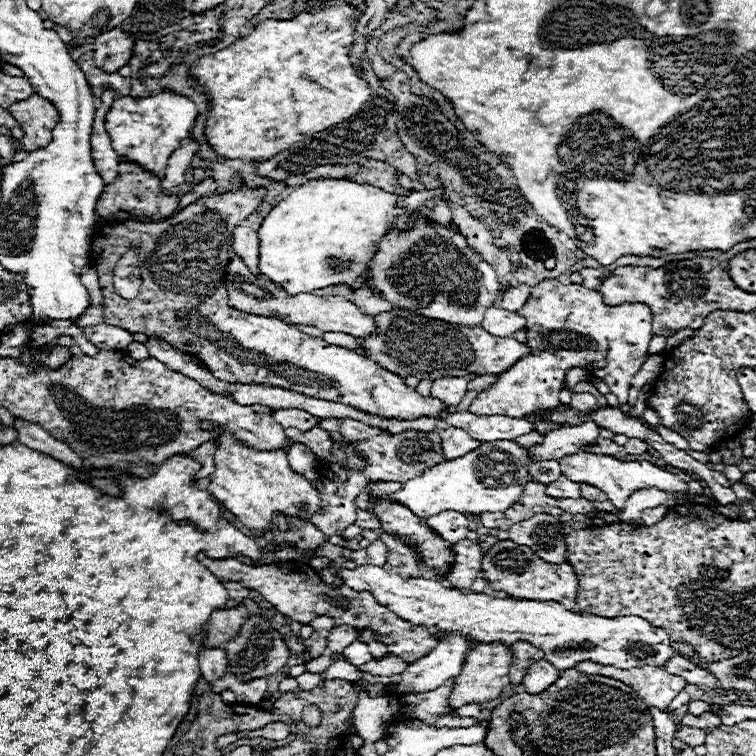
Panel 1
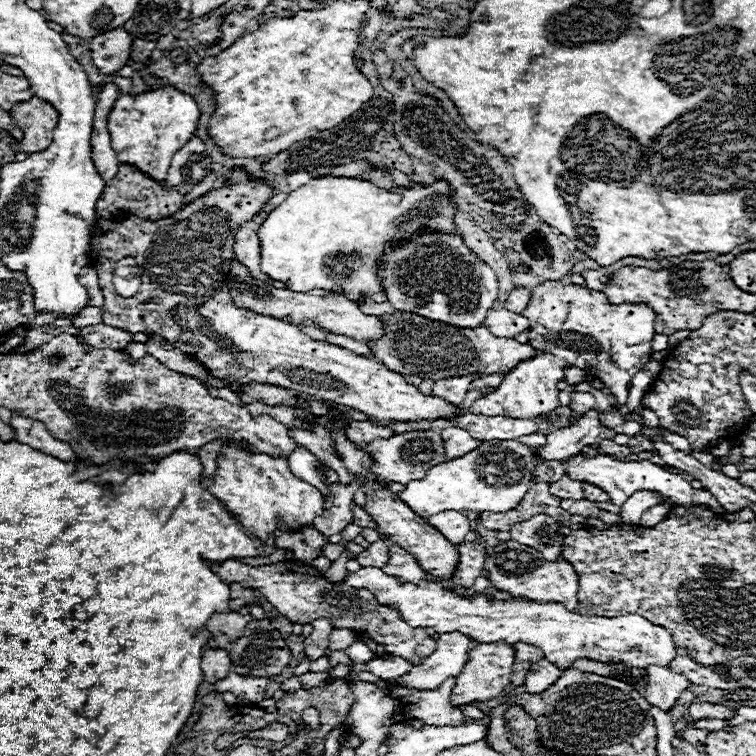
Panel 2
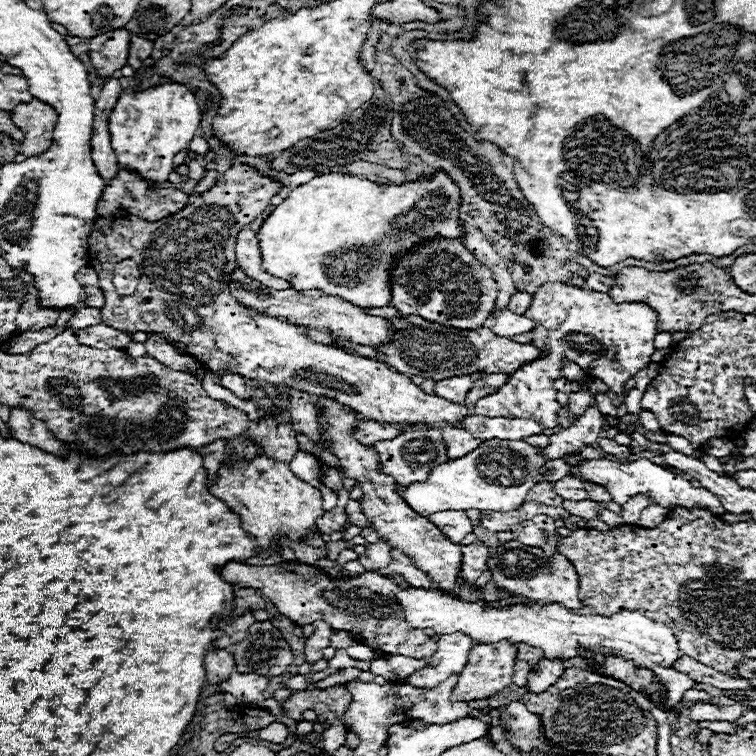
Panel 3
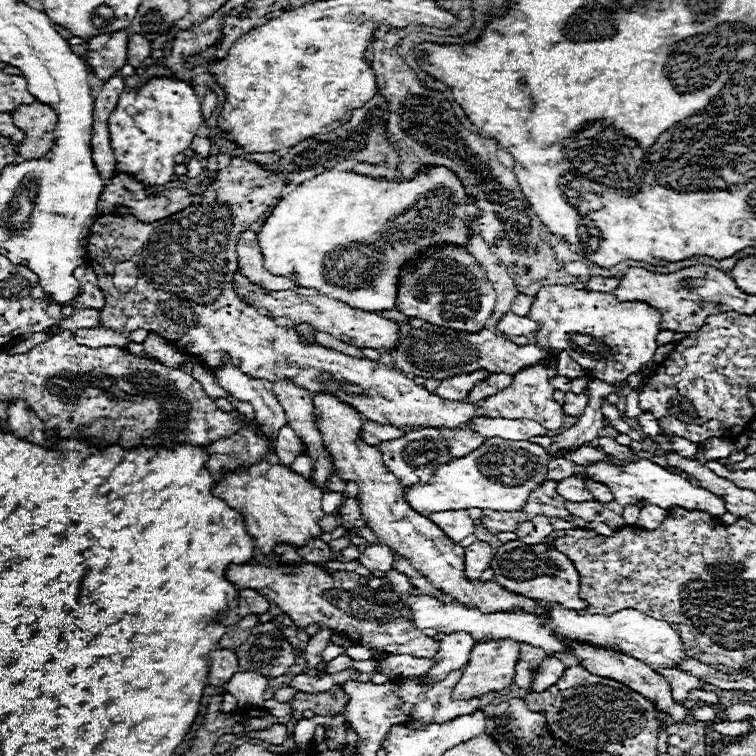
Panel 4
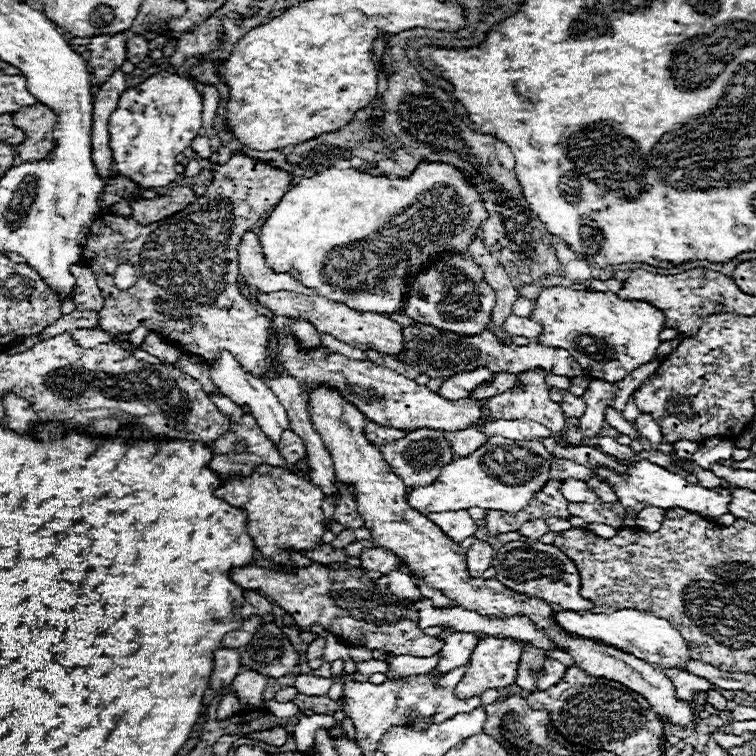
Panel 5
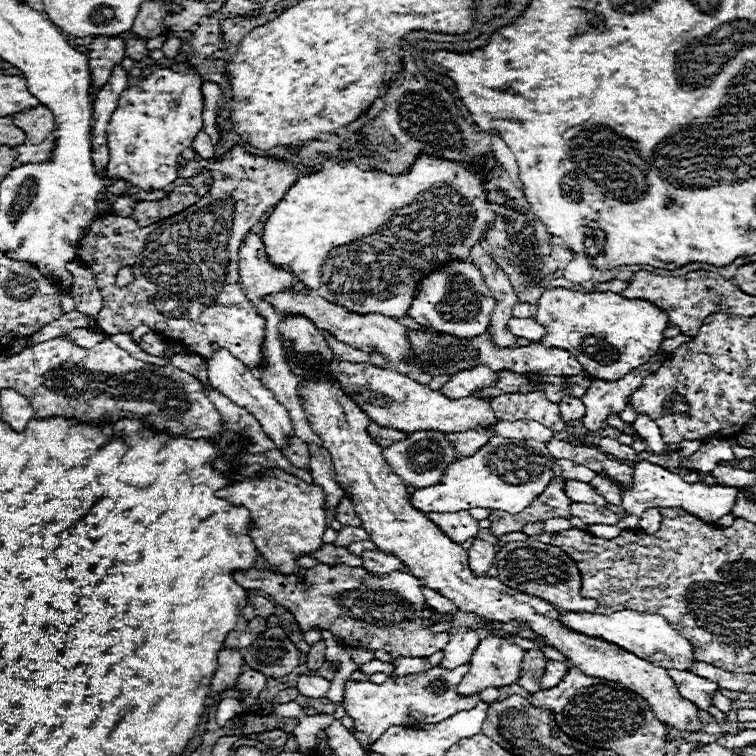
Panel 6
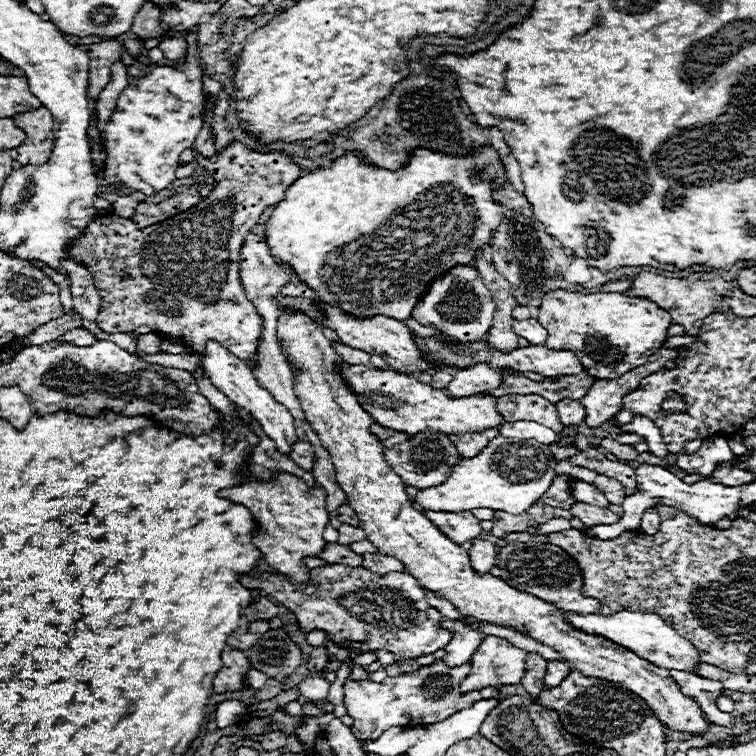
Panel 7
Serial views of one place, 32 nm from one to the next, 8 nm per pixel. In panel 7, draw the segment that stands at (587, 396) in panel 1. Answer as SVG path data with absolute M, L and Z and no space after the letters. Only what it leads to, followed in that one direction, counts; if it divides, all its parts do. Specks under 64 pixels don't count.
M570 398L560 400L560 402L556 402L556 410L558 410L558 420L564 426L582 424L586 418L586 408L580 400L570 400Z

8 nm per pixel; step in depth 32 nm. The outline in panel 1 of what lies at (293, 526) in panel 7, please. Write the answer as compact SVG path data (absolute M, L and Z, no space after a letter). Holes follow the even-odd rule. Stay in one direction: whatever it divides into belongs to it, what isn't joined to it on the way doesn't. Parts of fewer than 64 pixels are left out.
M224 428L224 432L216 438L220 440L220 446L214 456L216 470L208 476L210 486L208 492L228 510L232 512L246 528L264 534L266 530L272 530L272 514L282 514L290 518L300 518L310 522L312 514L320 512L320 496L316 488L306 482L302 476L294 474L290 470L288 458L284 452L258 452L246 442L236 440L230 436L230 432ZM302 506L308 506L306 510L300 510Z

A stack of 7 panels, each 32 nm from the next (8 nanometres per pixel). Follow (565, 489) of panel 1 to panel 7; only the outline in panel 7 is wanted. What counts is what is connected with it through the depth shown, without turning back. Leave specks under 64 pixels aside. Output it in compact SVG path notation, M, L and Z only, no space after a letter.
M574 482L574 484L570 484L570 486L572 486L572 496L576 498L576 502L594 504L594 506L600 506L600 508L608 508L608 506L610 506L608 498L606 498L598 488L594 488L592 484Z

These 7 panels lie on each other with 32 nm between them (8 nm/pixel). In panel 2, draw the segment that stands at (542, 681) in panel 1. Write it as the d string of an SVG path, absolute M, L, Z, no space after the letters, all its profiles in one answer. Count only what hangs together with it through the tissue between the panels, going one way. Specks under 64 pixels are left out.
M542 658L540 662L536 662L530 668L530 672L526 676L526 684L524 684L526 692L544 692L548 686L552 686L560 678L560 674L562 674L562 670L556 664Z

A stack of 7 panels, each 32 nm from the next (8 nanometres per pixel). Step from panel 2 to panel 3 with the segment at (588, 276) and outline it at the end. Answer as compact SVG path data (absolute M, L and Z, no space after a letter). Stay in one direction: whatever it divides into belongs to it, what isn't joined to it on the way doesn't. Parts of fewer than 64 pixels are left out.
M590 274L586 278L586 284L590 290L594 292L608 292L612 286L614 286L614 278L606 278L602 274Z

